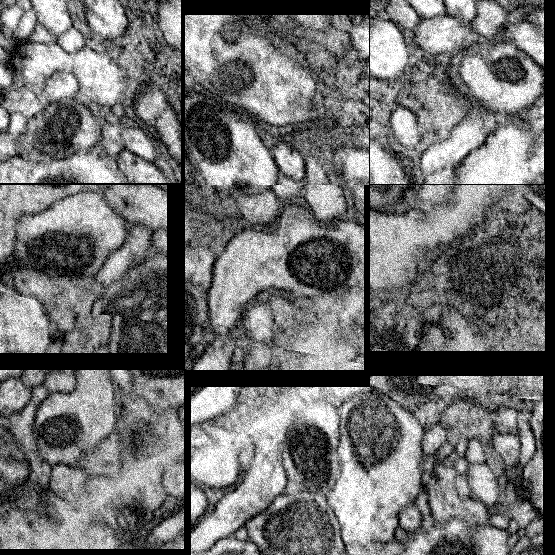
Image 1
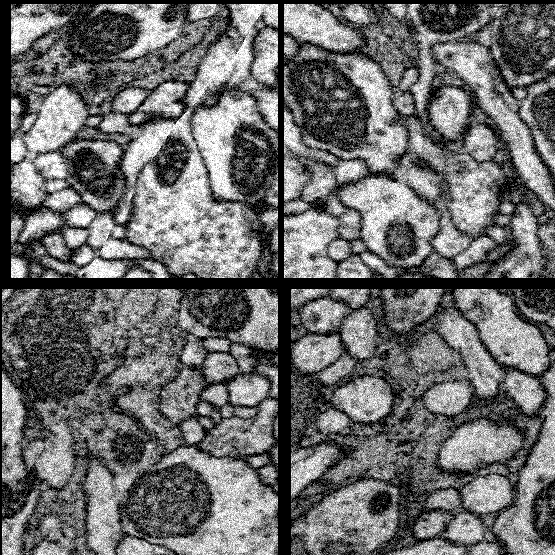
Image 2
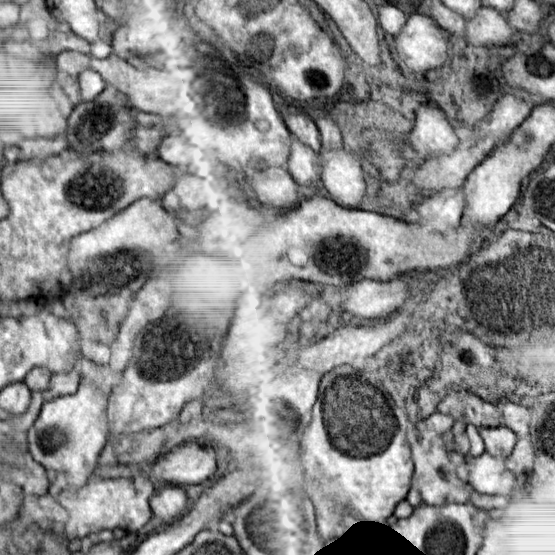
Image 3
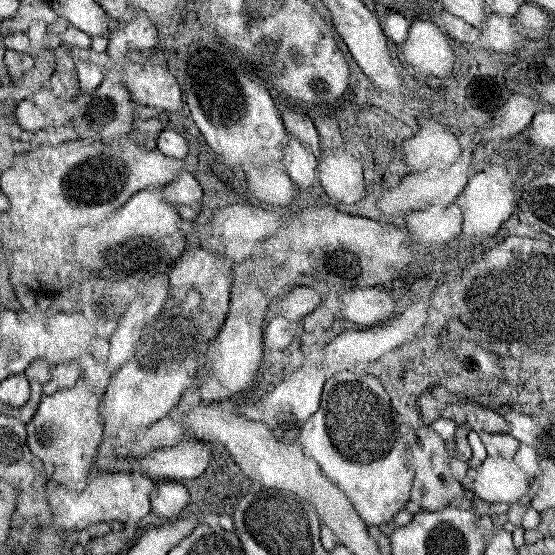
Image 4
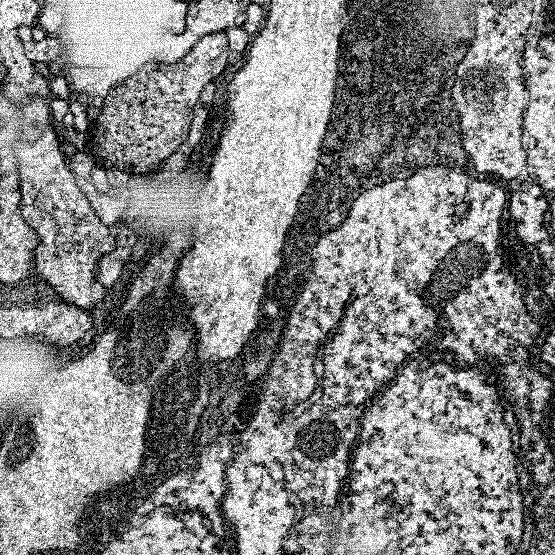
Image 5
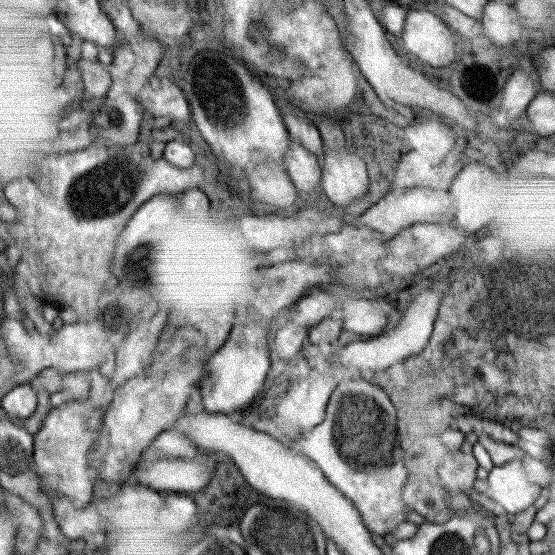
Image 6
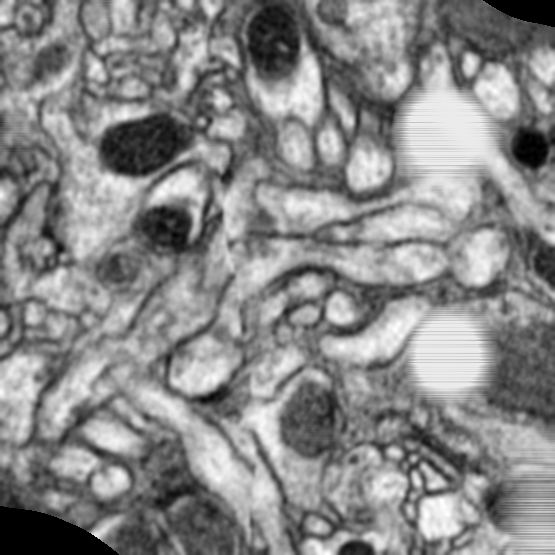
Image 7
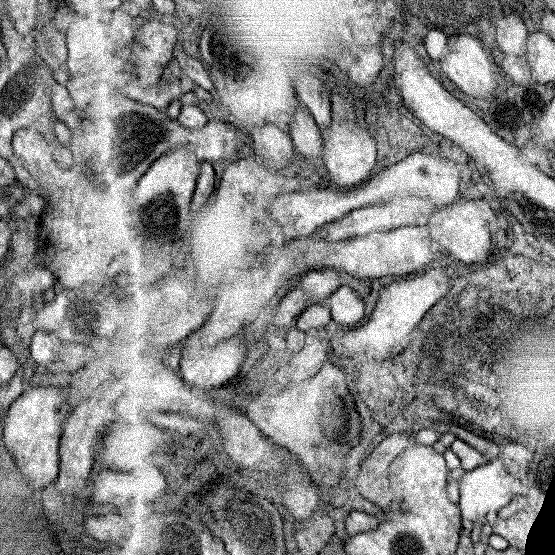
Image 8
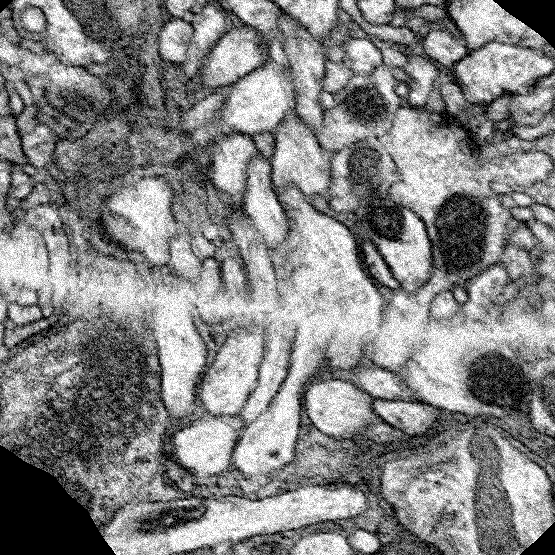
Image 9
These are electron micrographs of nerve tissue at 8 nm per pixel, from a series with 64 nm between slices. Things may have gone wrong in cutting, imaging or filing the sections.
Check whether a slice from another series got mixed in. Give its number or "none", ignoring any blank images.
5

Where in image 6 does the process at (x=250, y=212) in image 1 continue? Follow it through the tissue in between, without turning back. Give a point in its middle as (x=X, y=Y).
(x=270, y=183)

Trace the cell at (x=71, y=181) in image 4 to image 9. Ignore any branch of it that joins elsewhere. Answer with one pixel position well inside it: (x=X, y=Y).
(x=441, y=182)

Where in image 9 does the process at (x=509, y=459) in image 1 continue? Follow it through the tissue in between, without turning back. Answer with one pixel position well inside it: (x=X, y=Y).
(x=19, y=315)

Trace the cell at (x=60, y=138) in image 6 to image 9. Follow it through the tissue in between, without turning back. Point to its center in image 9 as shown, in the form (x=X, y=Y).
(x=517, y=264)

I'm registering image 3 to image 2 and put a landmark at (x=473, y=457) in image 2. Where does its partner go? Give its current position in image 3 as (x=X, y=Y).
(x=378, y=162)

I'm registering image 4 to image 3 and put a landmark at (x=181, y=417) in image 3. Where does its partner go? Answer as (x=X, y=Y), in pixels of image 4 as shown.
(x=179, y=410)

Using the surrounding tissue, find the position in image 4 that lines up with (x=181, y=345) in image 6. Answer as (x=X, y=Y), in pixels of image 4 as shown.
(x=175, y=334)

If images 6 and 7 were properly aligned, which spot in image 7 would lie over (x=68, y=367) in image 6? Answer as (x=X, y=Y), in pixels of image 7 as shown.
(x=49, y=305)

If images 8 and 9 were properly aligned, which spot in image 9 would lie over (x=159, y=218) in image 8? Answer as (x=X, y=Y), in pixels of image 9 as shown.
(x=382, y=214)

